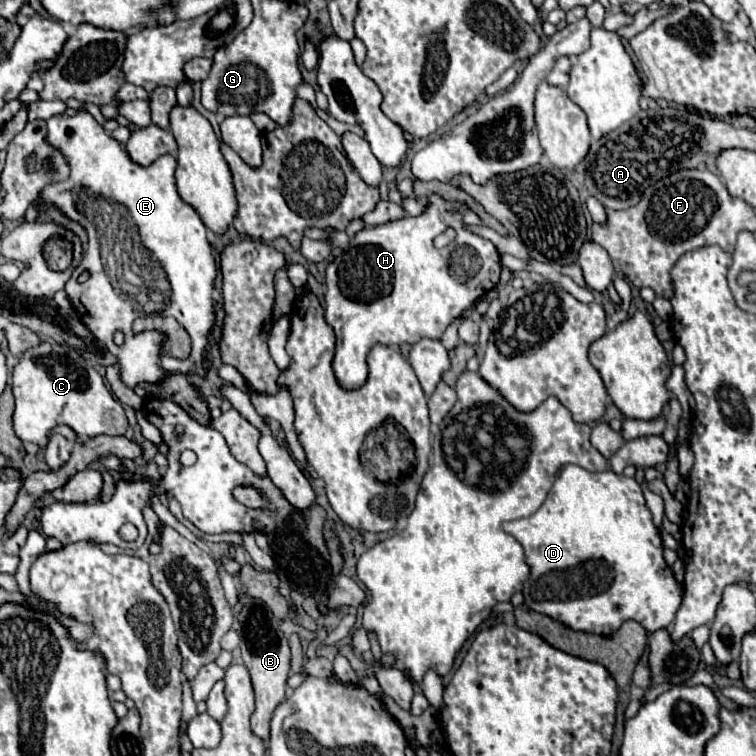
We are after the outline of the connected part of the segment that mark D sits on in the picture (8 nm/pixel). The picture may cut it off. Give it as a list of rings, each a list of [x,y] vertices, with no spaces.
[[[565,465],[543,505],[531,517],[503,523],[503,529],[525,549],[529,579],[523,583],[523,597],[533,611],[549,615],[575,631],[599,635],[617,631],[629,619],[639,621],[647,633],[667,629],[675,621],[683,603],[683,587],[663,559],[661,535],[653,525],[641,485],[635,479],[613,471],[591,473],[577,465]]]

